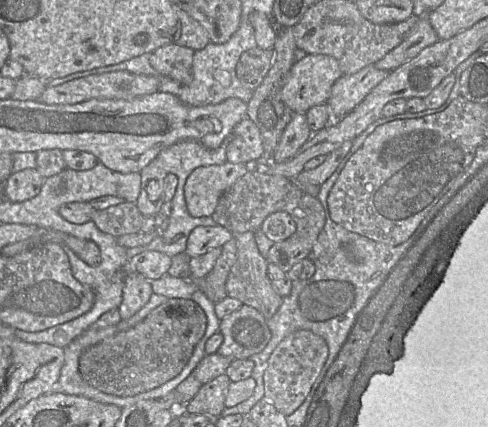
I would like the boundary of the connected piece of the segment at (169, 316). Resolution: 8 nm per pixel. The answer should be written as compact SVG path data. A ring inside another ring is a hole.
M167 298L132 328L119 331L85 348L79 357L79 371L88 384L109 395L131 397L150 391L180 374L189 361L196 344L203 337L206 323L204 311L192 299Z

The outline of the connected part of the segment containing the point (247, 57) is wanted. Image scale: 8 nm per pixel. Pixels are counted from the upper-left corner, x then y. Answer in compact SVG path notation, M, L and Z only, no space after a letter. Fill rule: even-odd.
M255 47L243 52L236 65L236 76L241 85L255 92L270 70L273 57L273 49Z

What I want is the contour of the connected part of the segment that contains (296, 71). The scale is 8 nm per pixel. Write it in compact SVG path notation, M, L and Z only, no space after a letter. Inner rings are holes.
M306 55L296 61L281 90L281 99L293 113L326 104L335 81L343 76L338 61L328 55Z

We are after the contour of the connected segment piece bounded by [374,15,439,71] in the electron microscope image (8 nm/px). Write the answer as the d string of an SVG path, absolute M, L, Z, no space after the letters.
M428 16L421 17L413 32L400 45L374 63L381 70L392 71L416 57L424 48L439 40Z

